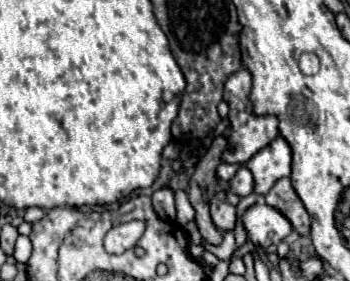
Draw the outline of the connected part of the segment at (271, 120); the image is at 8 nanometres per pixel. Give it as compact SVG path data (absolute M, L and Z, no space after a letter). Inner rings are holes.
M239 69L225 83L223 99L229 103L229 121L231 121L229 145L223 153L225 163L247 163L257 151L267 147L279 135L279 121L275 115L255 115L253 113L249 91L251 91L251 75L247 69Z

